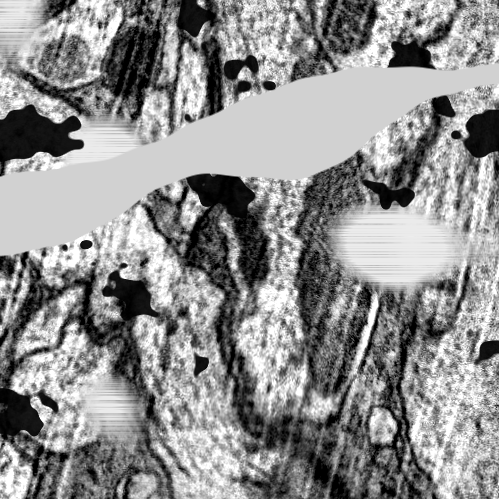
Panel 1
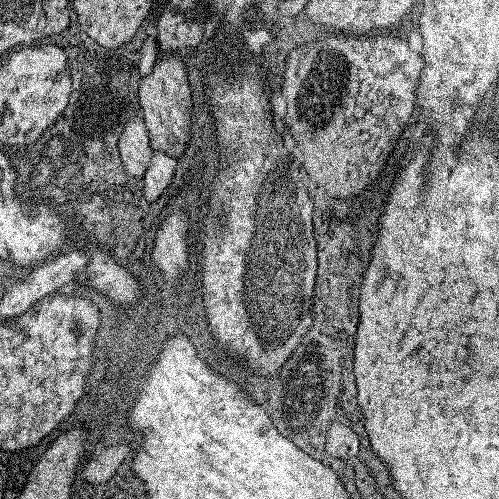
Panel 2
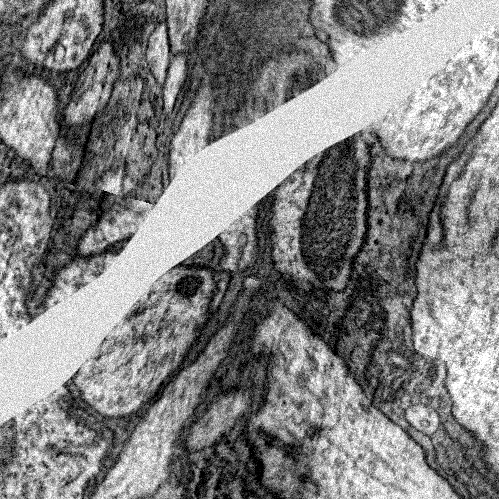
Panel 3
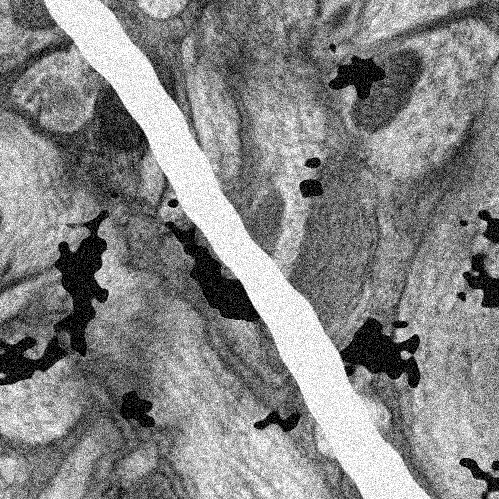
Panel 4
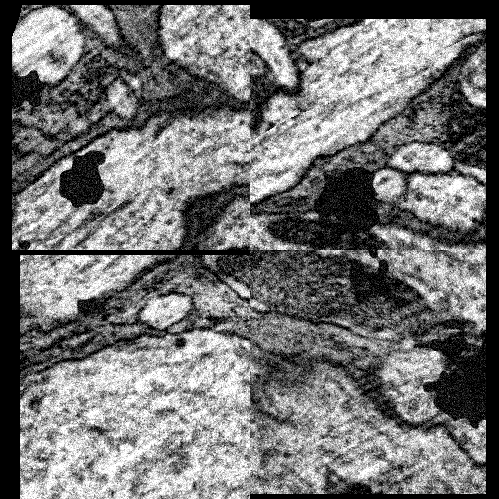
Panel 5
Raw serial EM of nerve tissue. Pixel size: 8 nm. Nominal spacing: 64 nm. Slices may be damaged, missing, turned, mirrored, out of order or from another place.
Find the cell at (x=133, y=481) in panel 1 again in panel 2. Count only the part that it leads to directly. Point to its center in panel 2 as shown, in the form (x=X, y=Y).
(x=100, y=469)

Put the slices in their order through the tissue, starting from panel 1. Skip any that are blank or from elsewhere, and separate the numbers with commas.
1, 5, 4, 2, 3

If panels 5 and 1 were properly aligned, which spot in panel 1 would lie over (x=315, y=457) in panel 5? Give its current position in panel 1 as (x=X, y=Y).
(x=497, y=215)

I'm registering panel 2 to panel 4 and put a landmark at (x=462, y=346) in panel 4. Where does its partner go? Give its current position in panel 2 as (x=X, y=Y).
(x=424, y=380)

